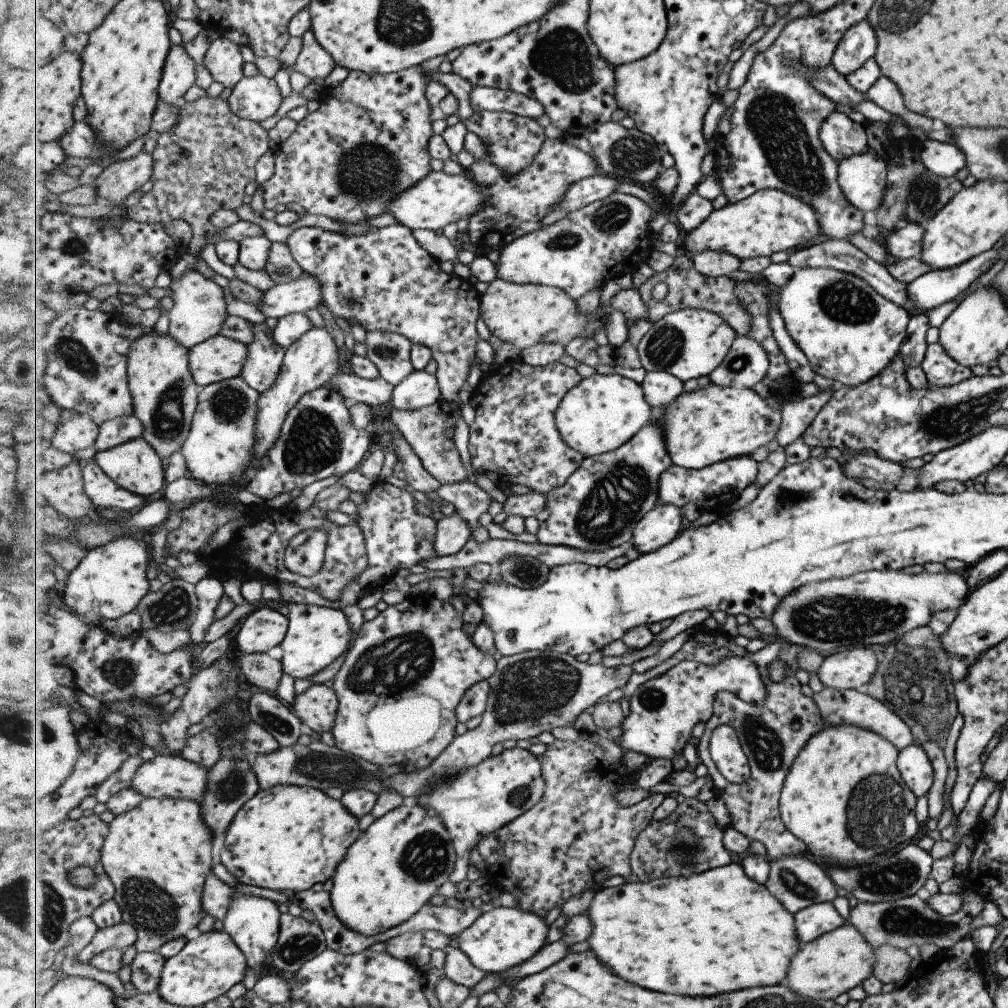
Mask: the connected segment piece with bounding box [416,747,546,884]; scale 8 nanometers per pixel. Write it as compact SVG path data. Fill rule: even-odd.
M505 749L500 755L491 755L480 765L466 768L451 783L429 787L416 801L429 813L439 815L451 834L457 860L450 882L457 884L467 880L467 870L471 864L469 856L475 848L478 850L481 839L511 824L544 798L546 780L539 759L528 749Z

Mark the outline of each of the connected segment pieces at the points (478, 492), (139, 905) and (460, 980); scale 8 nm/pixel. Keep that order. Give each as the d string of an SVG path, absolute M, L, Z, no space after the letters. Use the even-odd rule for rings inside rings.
M468 481L442 485L434 495L451 502L455 506L455 514L459 515L473 532L479 528L480 518L487 513L493 502L487 492Z
M149 797L132 811L116 815L110 823L110 833L102 848L102 861L116 884L115 900L121 907L123 921L136 926L138 953L158 951L164 944L183 938L201 924L205 916L202 905L205 885L214 866L213 838L214 832L206 823L202 806L197 801Z
M446 946L442 951L447 954L445 977L451 978L453 982L471 989L486 976L487 972L475 967L460 949Z

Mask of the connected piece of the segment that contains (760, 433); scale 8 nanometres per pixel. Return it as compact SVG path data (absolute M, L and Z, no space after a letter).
M715 383L696 391L684 391L669 406L656 411L656 417L659 416L664 417L664 437L674 464L695 470L735 457L752 456L759 447L765 447L769 442L777 440L782 423L781 409L777 411L767 406L764 398L752 389L720 387Z

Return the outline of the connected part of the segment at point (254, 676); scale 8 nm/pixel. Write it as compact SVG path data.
M246 653L238 662L253 689L266 690L270 693L279 688L284 673L281 660L271 658L266 653Z

